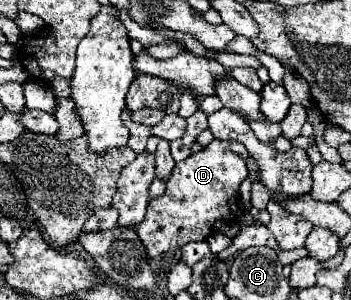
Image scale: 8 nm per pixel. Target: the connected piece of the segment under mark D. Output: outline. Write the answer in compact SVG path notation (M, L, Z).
M213 140L201 152L175 164L165 194L149 200L145 220L137 226L137 236L145 244L147 254L155 258L187 242L207 240L215 232L215 222L225 222L229 226L239 224L245 212L239 200L239 186L247 174L245 160L231 152L227 142L221 140Z

